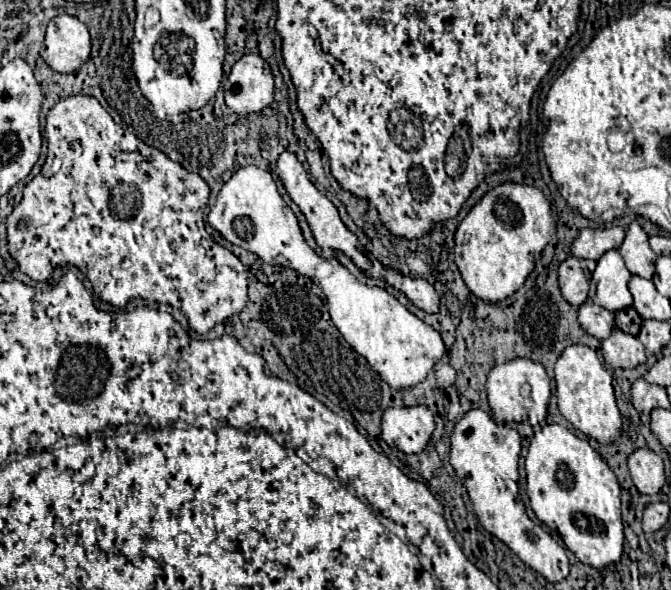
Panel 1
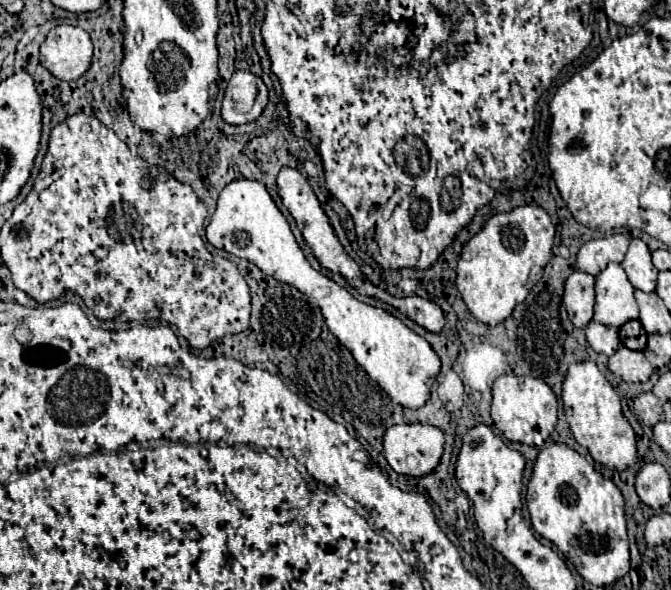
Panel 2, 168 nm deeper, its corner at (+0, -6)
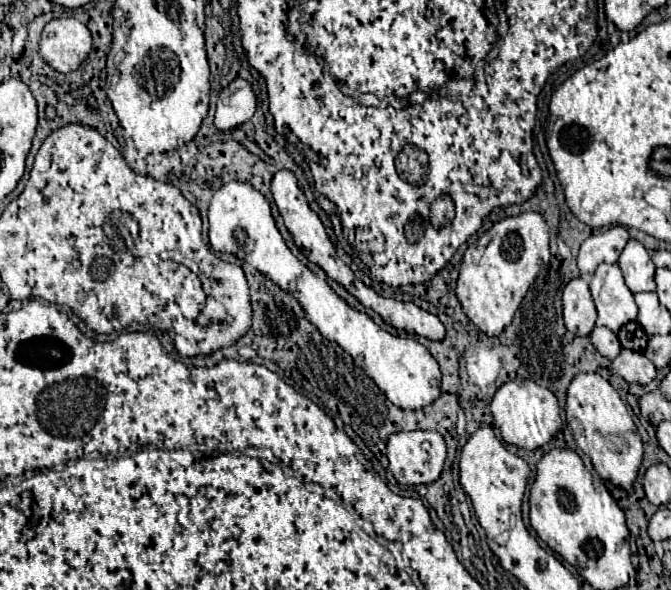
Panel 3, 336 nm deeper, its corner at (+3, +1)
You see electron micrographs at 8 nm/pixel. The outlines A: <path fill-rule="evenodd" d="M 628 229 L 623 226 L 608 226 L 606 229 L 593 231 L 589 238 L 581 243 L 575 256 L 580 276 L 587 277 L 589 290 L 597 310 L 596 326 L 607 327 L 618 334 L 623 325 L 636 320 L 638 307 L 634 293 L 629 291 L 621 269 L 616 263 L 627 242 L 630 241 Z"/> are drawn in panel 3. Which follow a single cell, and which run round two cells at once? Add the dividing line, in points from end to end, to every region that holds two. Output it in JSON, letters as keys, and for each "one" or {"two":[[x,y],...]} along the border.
{"A":{"two":[[615,264],[602,262],[587,277]]}}

